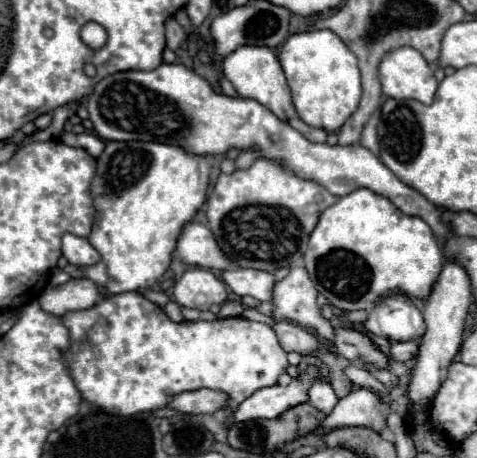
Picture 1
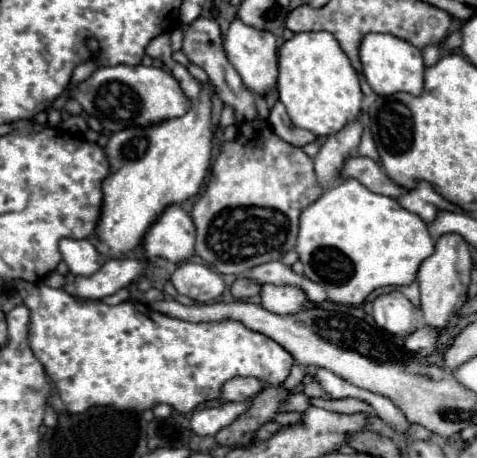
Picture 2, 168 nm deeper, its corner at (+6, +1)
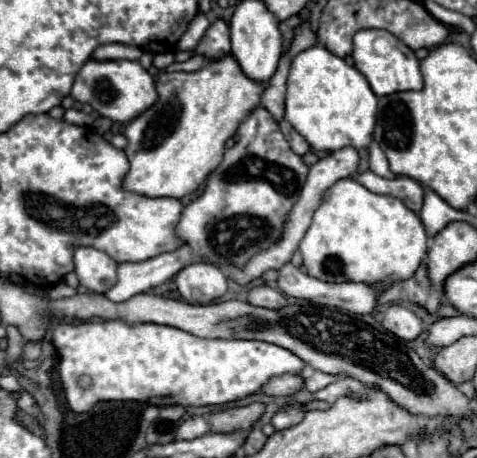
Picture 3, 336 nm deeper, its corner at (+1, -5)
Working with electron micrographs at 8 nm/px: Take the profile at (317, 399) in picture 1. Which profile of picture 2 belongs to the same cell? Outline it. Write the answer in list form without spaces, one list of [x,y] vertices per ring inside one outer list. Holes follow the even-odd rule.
[[[289,393],[285,401],[281,401],[279,405],[279,411],[285,413],[285,411],[297,411],[297,413],[303,413],[305,409],[309,409],[309,397],[305,393]]]

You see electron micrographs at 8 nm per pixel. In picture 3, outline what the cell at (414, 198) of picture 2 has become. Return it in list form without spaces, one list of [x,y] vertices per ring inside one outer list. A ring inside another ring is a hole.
[[[366,171],[356,177],[358,183],[368,187],[370,191],[386,197],[396,197],[400,199],[410,211],[418,213],[424,205],[424,189],[418,181],[410,177],[396,177],[396,179],[384,179],[372,171]]]

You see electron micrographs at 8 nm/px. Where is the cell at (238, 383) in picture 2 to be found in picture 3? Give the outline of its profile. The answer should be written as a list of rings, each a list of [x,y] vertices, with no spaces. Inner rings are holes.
[[[280,375],[280,377],[270,379],[262,387],[262,393],[264,395],[274,395],[274,397],[276,395],[292,395],[292,393],[296,393],[302,387],[304,387],[302,375]]]

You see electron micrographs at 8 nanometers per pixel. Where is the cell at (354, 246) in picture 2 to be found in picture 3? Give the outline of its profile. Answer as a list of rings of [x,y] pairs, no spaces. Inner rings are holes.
[[[340,179],[326,191],[326,201],[316,209],[310,229],[300,241],[300,253],[304,257],[304,267],[308,275],[334,283],[386,283],[386,289],[392,285],[410,279],[426,257],[428,237],[422,227],[420,217],[410,211],[400,199],[384,197],[368,191],[356,179]]]

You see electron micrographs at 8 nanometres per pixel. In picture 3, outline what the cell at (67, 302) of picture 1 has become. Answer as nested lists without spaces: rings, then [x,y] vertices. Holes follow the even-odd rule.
[[[188,245],[180,247],[174,253],[162,253],[142,263],[120,263],[118,281],[104,295],[114,303],[122,303],[138,293],[146,293],[148,289],[162,285],[190,263],[192,249]]]

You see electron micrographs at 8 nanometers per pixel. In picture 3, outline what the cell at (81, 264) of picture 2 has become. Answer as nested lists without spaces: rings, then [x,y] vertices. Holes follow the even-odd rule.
[[[78,247],[74,251],[74,271],[80,285],[88,291],[104,293],[116,283],[116,261],[110,259],[104,251],[92,247]]]

